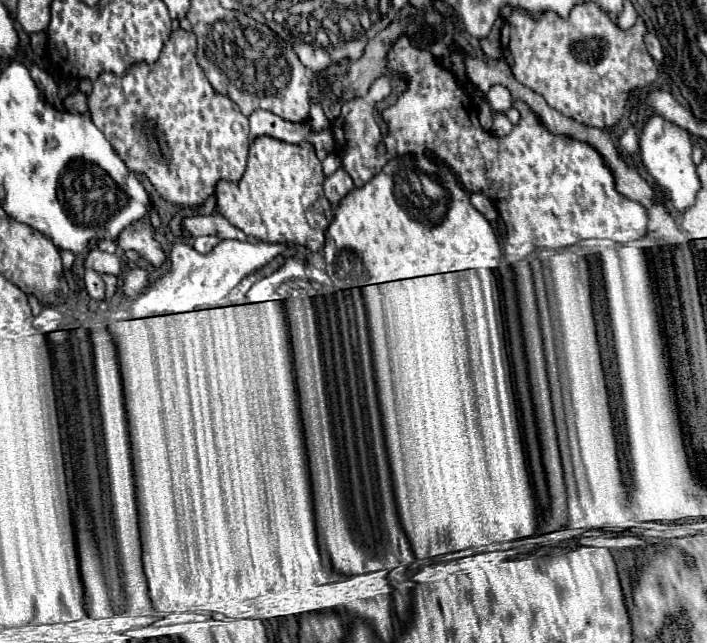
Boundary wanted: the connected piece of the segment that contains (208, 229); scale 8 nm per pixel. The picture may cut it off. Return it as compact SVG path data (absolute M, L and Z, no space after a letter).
M206 215L206 217L190 217L190 219L184 219L184 227L194 235L214 235L214 237L220 237L220 239L228 239L236 233L236 229L232 225L228 225L222 215Z

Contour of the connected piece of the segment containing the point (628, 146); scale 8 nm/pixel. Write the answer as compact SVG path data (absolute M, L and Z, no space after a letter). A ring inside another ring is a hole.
M632 125L624 131L624 135L620 137L620 149L628 155L636 153L638 151L638 129Z

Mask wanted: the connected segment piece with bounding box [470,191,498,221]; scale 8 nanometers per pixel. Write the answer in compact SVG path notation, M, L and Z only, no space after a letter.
M474 191L474 193L470 193L470 203L472 203L472 205L474 205L474 207L476 207L488 221L494 221L494 219L498 217L496 207L492 205L492 201L490 201L486 195Z

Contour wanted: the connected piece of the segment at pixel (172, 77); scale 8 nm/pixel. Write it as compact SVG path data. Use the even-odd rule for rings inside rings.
M174 31L164 43L160 59L152 65L134 63L124 75L102 73L88 97L94 125L106 135L114 151L134 173L144 173L158 195L174 205L198 207L214 193L218 181L240 181L248 159L248 119L228 97L210 89L196 63L196 37L192 31Z

